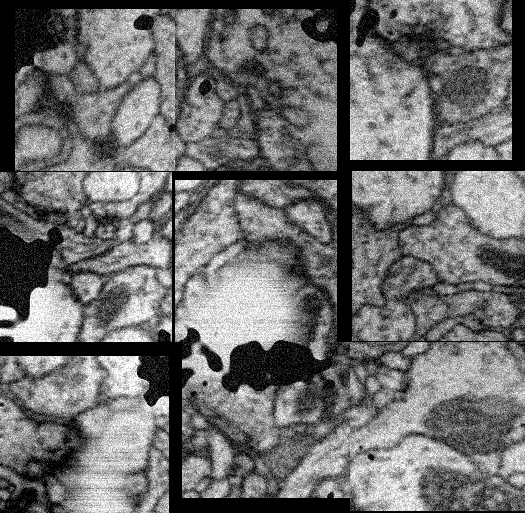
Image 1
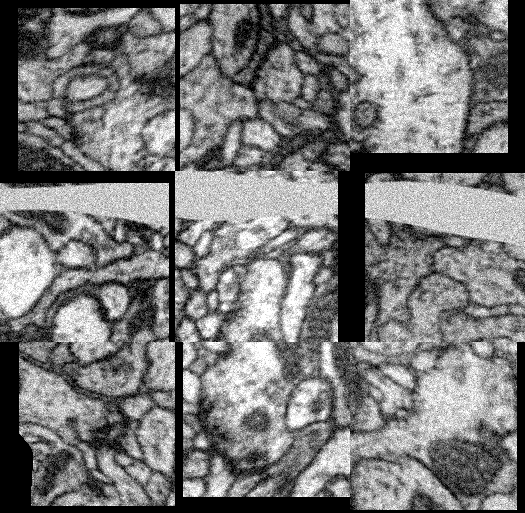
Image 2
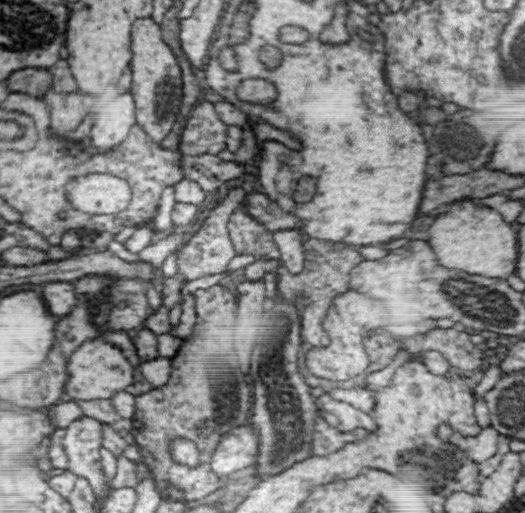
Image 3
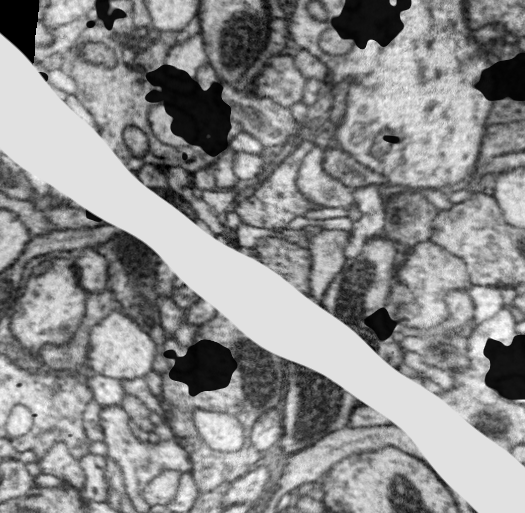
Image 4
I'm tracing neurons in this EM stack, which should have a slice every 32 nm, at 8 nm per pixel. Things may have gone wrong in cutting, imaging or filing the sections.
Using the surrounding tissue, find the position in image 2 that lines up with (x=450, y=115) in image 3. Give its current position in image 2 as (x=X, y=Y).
(x=499, y=43)

